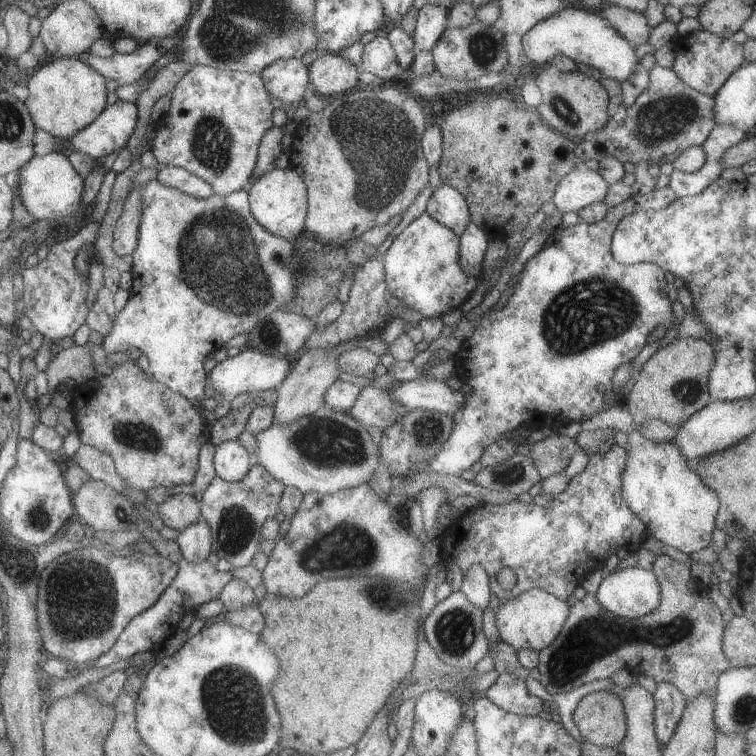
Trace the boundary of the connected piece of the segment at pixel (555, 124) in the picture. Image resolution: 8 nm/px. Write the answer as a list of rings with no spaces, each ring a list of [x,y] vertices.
[[[543,67],[533,73],[534,82],[540,90],[540,103],[534,109],[552,129],[574,141],[580,140],[589,131],[598,131],[606,126],[608,94],[600,82],[589,78],[578,70],[564,73]]]

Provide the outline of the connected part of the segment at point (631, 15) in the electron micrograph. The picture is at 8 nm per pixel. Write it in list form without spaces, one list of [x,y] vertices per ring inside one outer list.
[[[604,4],[596,12],[611,25],[613,30],[618,31],[629,44],[636,47],[646,42],[651,28],[647,27],[644,14],[609,4]]]

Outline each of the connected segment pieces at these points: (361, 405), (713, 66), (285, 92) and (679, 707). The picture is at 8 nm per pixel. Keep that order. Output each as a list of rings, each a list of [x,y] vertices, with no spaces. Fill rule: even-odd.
[[[361,387],[357,398],[348,408],[347,413],[351,418],[358,420],[364,427],[377,426],[382,431],[387,428],[397,417],[399,410],[384,390],[373,387]]]
[[[741,29],[725,38],[703,30],[679,37],[673,42],[674,63],[671,69],[688,87],[713,97],[725,79],[746,63],[742,53],[742,44],[746,38]]]
[[[277,59],[261,70],[265,90],[279,98],[283,105],[300,104],[308,84],[308,68],[300,59]]]
[[[656,683],[654,700],[654,733],[661,747],[671,738],[680,721],[687,698],[671,683]]]

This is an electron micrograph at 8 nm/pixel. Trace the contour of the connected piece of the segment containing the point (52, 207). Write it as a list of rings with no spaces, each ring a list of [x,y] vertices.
[[[62,150],[44,155],[33,154],[18,170],[16,178],[18,197],[34,220],[47,219],[65,226],[73,220],[80,221],[89,212],[89,209],[83,211],[80,208],[83,185],[83,179],[73,170],[69,159],[62,153]]]

